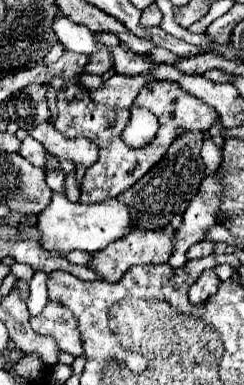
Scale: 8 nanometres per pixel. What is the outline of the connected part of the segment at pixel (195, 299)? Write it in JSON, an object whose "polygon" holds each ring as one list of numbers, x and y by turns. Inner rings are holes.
{"polygon":[[212,268,210,270,204,270,202,276,190,288,190,302,194,306,204,304,212,294,216,294,218,286,220,286,220,278,216,276,216,272]]}

